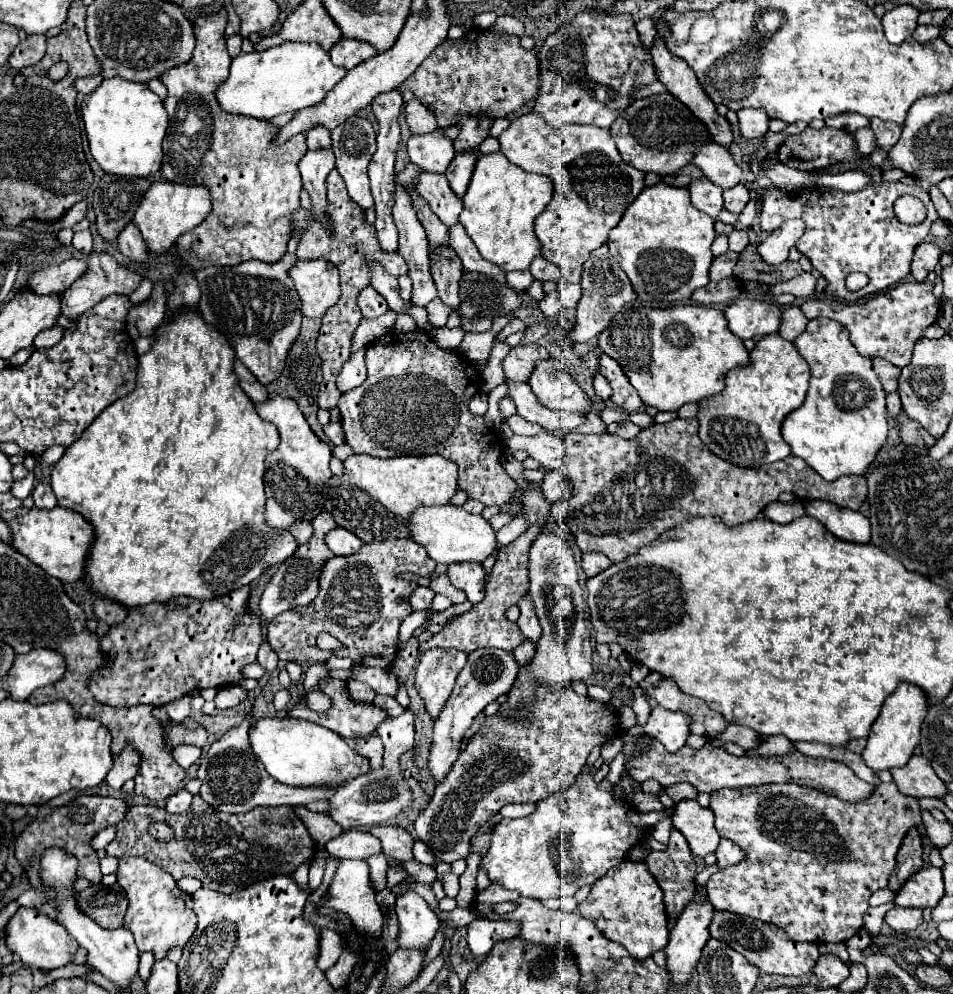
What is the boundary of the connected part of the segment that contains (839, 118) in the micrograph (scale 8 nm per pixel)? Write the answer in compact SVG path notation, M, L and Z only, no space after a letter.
M844 113L844 115L836 115L836 117L828 117L826 125L834 127L834 129L848 129L854 133L856 129L868 127L870 119L864 115L858 115L858 113Z

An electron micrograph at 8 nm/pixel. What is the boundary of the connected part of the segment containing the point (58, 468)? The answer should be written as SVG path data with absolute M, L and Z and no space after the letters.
M184 311L184 315L180 315L180 323L172 323L172 327L164 327L162 323L154 337L156 343L152 345L152 349L140 357L136 389L130 395L108 405L92 421L92 425L82 433L82 437L66 449L64 457L54 465L50 477L50 485L58 499L58 505L80 513L96 529L96 539L92 541L92 547L88 551L82 575L84 581L88 583L88 589L94 595L112 599L114 603L120 603L128 609L142 607L154 601L168 603L174 597L192 597L204 601L228 595L234 589L240 589L256 581L262 575L264 565L276 565L288 559L298 547L296 539L288 531L276 535L264 523L264 459L268 453L276 449L280 437L276 425L264 421L256 413L254 403L244 395L244 391L240 391L240 385L236 383L236 373L232 371L232 359L234 359L232 347L228 347L228 343L224 343L224 337L216 335L216 331L212 331L212 327L208 327L208 323L200 319L198 311Z

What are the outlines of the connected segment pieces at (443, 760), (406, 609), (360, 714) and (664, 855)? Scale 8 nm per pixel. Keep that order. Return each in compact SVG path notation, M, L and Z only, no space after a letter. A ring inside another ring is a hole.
M476 649L468 655L468 663L460 671L454 691L446 701L446 707L434 721L434 737L428 757L428 769L434 779L434 783L440 783L452 769L454 761L460 755L460 743L466 733L466 729L472 725L474 717L492 701L496 701L500 695L508 693L514 685L514 679L518 675L518 667L514 661L514 655L504 649Z
M386 539L386 541L374 541L374 543L364 543L358 553L338 557L334 555L322 565L320 571L320 591L318 597L306 605L306 607L296 607L292 611L286 611L284 615L278 615L268 623L268 643L276 651L276 655L284 661L320 661L328 659L330 655L338 657L350 657L356 665L380 665L380 663L392 663L396 643L398 643L398 629L400 623L412 613L410 607L410 595L418 587L416 583L402 581L396 575L402 571L412 571L416 575L432 575L436 569L436 563L416 547L410 539ZM320 633L330 633L342 643L342 649L336 651L322 651L316 645L316 637Z
M326 677L324 681L318 683L318 689L320 689L324 695L328 695L330 701L332 701L332 707L330 707L326 713L316 713L316 711L312 711L312 709L306 705L306 693L304 693L304 695L300 697L300 703L288 711L288 717L292 715L292 717L308 719L308 721L318 723L318 725L322 725L322 727L328 727L328 729L340 733L344 739L352 739L352 741L362 739L362 737L378 735L378 733L376 733L376 727L378 727L382 721L388 719L388 715L386 715L384 709L380 709L380 707L376 707L376 705L372 705L372 703L358 703L358 701L354 701L354 699L350 697L350 693L348 693L348 681Z
M672 829L668 849L650 853L644 863L664 891L666 913L678 915L674 911L682 911L696 893L696 863L684 835L678 829Z

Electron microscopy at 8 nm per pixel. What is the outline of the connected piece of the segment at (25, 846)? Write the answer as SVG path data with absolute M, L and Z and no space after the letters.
M78 795L68 805L56 807L52 813L48 813L42 819L36 819L34 823L30 823L18 835L14 853L16 853L18 863L24 867L32 889L40 891L40 883L42 883L42 879L40 879L40 857L50 847L58 847L58 849L64 849L64 851L72 853L78 859L76 875L88 879L90 883L100 883L102 873L100 873L100 865L98 865L98 855L96 855L96 851L90 849L90 839L98 831L122 821L124 813L126 813L126 803L122 799L100 797L100 795Z

